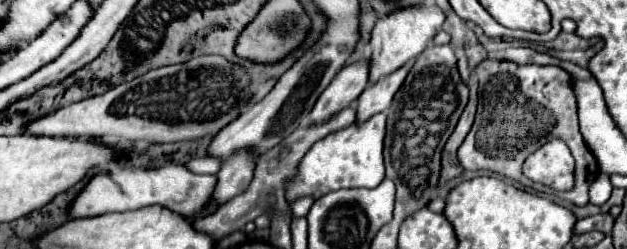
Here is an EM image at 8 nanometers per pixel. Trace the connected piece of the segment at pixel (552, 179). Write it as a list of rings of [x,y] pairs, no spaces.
[[[552,138],[552,142],[546,142],[544,146],[540,146],[540,150],[526,158],[522,172],[532,182],[540,182],[552,190],[570,190],[574,184],[574,158],[562,138]]]

